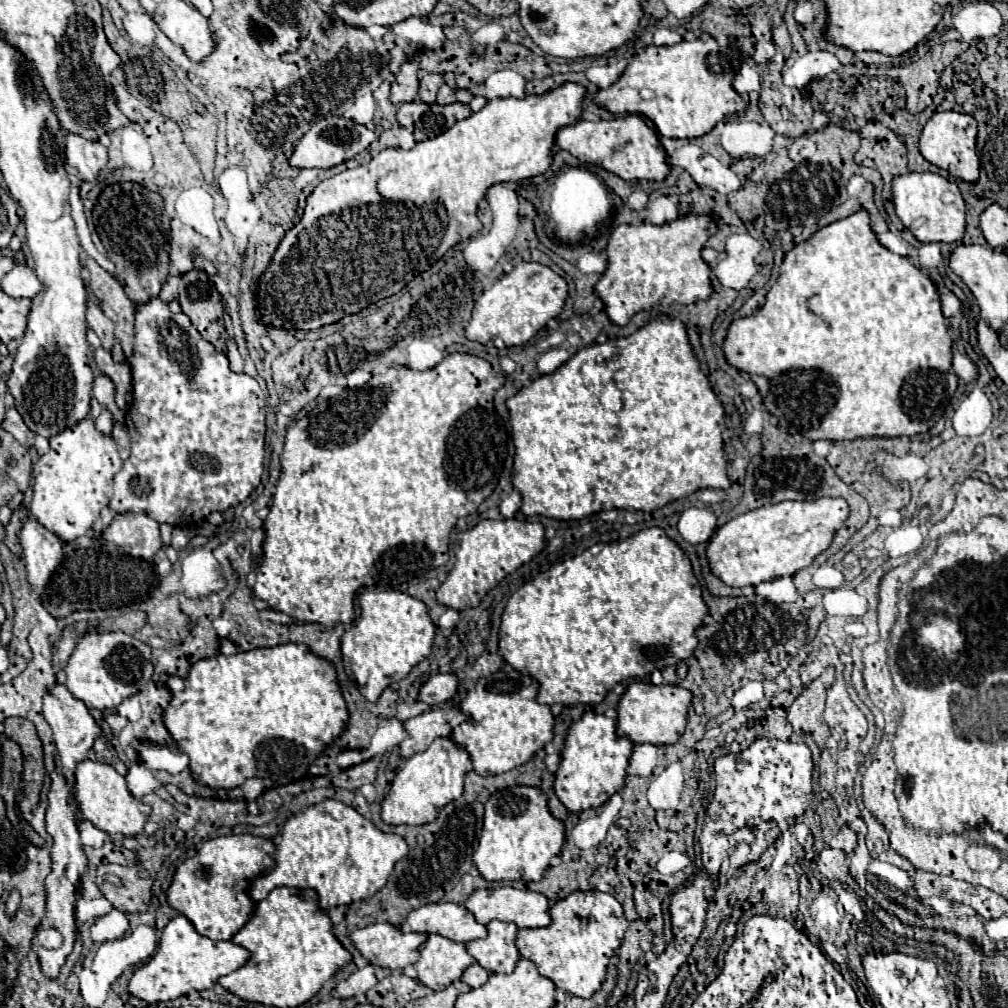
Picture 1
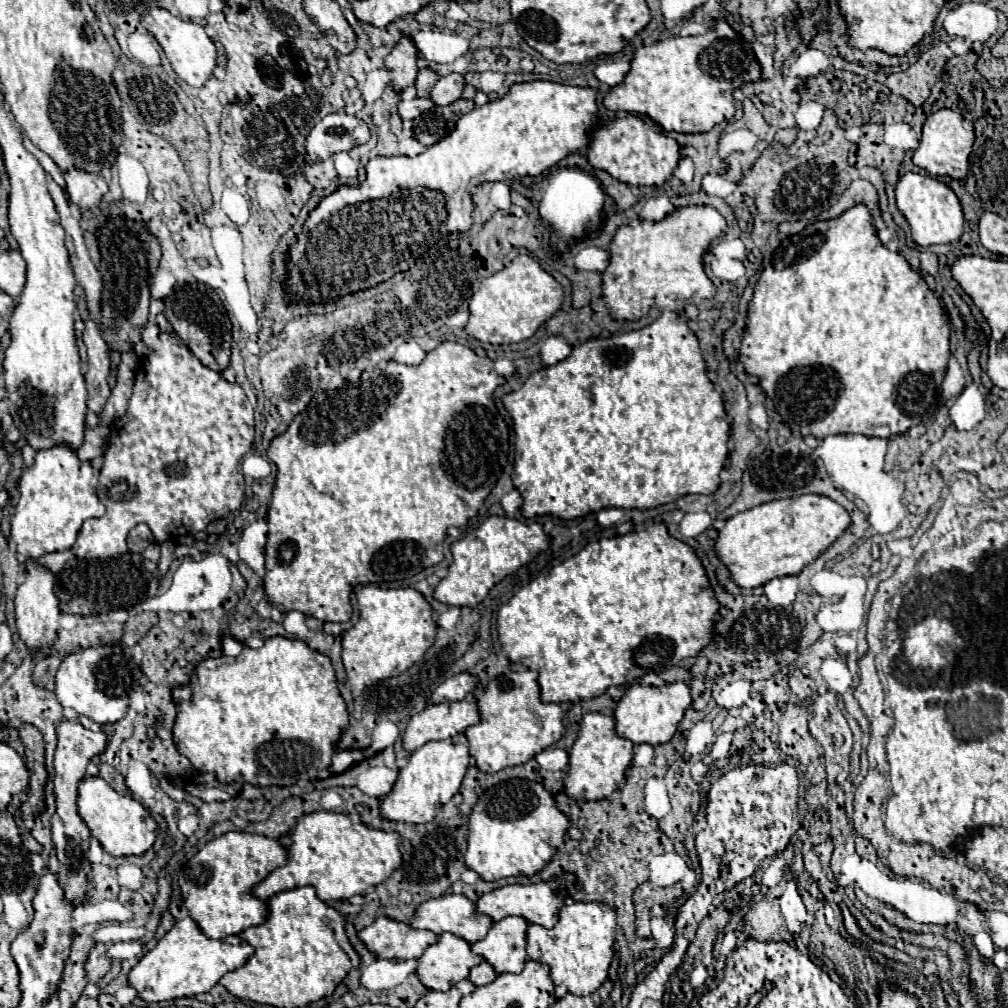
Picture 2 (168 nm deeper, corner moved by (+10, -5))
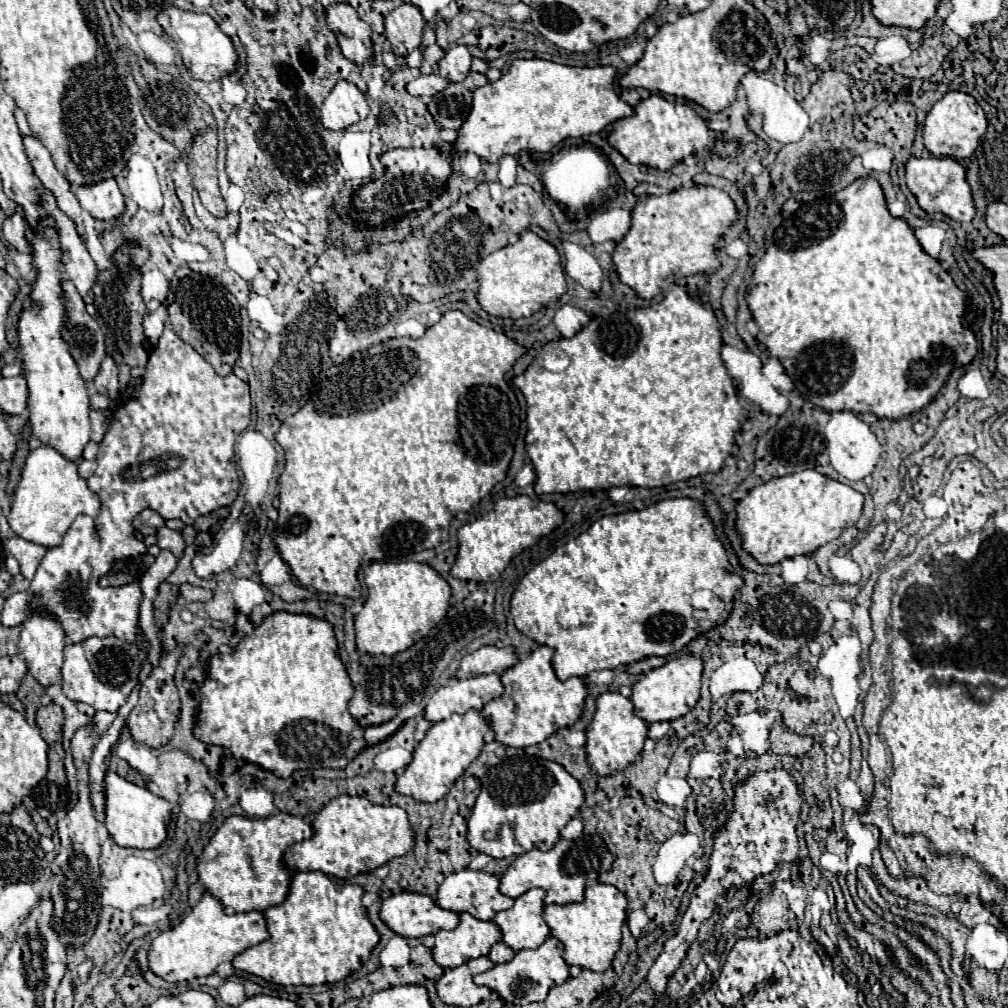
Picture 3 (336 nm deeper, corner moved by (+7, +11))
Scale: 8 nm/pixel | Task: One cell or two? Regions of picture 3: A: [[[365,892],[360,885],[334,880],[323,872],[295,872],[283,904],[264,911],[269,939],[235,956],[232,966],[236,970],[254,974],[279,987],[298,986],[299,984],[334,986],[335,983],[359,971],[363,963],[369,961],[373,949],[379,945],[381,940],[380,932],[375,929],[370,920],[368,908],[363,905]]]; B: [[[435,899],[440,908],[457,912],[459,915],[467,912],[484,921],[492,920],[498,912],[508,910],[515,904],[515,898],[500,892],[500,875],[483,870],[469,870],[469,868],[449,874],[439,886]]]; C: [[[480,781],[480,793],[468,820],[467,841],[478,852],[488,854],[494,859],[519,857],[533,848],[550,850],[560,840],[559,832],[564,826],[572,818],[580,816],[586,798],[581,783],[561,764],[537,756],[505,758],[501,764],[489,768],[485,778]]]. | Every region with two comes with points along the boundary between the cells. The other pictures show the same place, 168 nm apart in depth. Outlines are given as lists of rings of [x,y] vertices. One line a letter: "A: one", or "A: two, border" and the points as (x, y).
A: one
B: one
C: one

